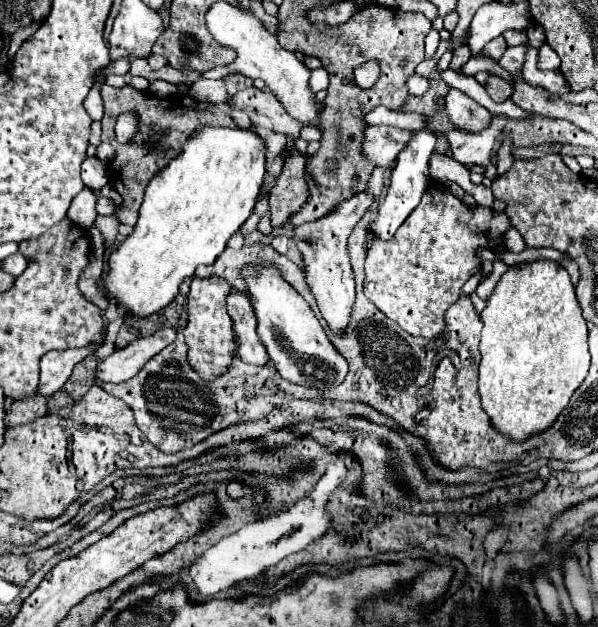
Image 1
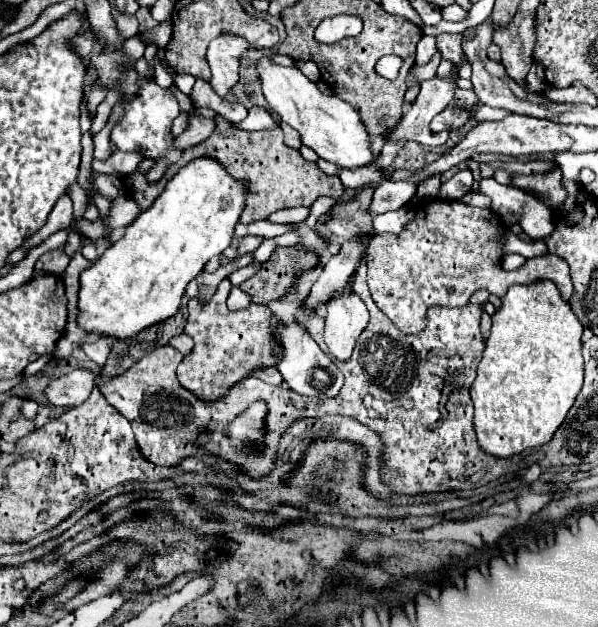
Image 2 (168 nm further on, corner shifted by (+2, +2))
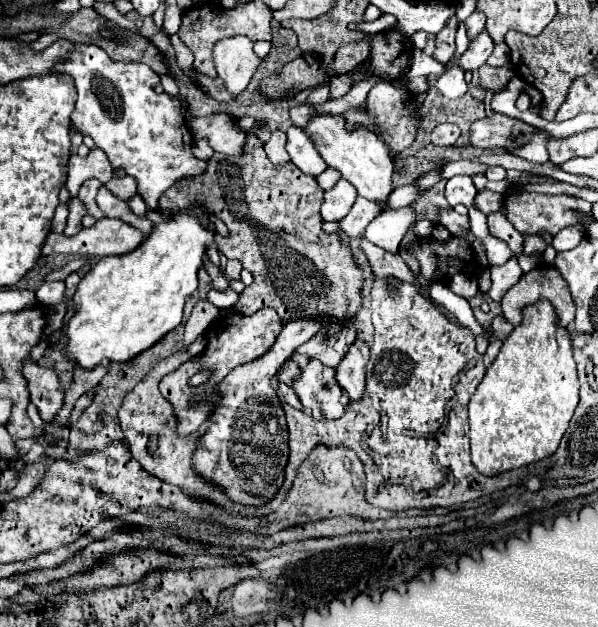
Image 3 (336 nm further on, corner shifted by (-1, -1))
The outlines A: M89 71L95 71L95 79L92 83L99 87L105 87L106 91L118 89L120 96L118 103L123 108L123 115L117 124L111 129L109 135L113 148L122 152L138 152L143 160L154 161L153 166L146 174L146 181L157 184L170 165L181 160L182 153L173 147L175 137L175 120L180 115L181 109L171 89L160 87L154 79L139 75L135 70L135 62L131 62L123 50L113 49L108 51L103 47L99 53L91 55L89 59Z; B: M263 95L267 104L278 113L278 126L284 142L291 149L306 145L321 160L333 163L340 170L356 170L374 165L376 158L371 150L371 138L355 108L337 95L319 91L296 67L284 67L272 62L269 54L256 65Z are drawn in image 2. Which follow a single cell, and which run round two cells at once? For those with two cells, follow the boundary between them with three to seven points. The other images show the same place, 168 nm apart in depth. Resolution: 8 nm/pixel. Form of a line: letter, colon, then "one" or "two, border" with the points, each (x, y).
A: one
B: two, border (278, 121), (287, 123), (297, 133), (302, 144)

